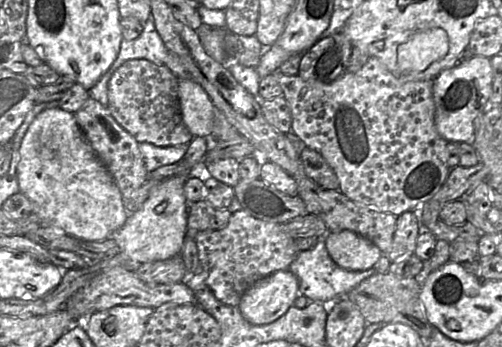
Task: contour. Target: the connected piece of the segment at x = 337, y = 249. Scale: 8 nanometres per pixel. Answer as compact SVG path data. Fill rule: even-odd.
M350 230L328 231L324 240L333 261L349 271L373 268L383 254L373 242Z

